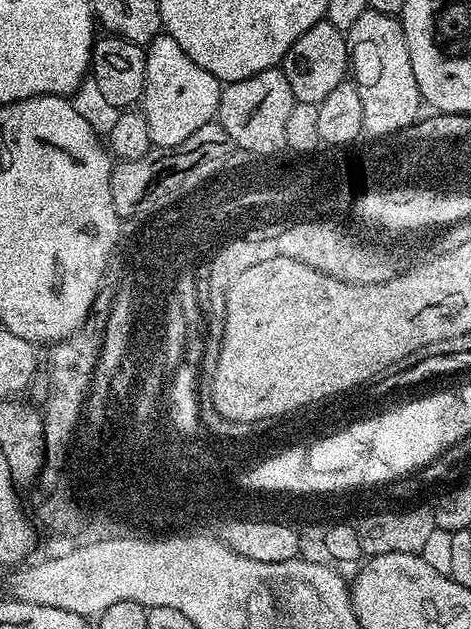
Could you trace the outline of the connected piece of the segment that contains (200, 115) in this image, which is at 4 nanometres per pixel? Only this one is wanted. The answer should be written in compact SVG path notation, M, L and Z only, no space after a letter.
M167 35L155 37L146 46L146 83L142 112L150 127L150 139L157 149L169 149L194 135L198 127L213 124L220 102L221 81L206 67L198 67L178 43Z

